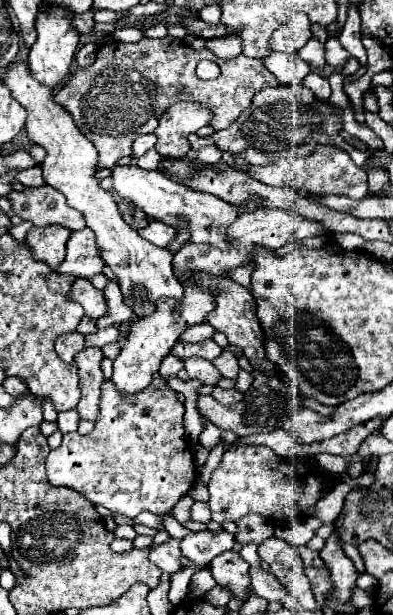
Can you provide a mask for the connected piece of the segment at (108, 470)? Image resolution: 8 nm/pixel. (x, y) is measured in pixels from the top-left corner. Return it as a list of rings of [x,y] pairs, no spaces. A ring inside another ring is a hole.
[[[159,372],[153,376],[151,387],[143,389],[137,395],[123,395],[115,391],[111,381],[105,381],[101,387],[101,405],[95,421],[95,429],[89,435],[67,433],[59,449],[53,449],[47,459],[47,479],[53,485],[65,485],[83,493],[93,505],[103,505],[105,509],[137,517],[141,511],[151,513],[169,513],[177,501],[187,495],[195,483],[195,465],[193,455],[185,453],[187,441],[183,428],[184,405],[177,399],[177,393],[161,379]]]

